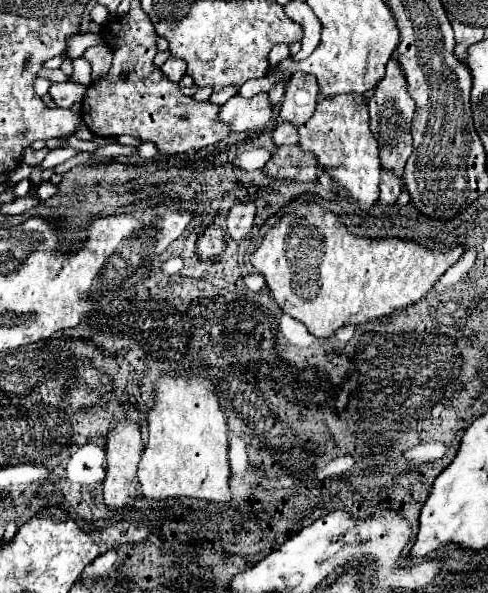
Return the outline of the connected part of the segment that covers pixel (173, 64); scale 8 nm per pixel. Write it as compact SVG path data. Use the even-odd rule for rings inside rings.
M170 56L164 64L162 64L162 70L166 72L166 76L170 76L170 80L180 80L182 76L184 76L184 72L186 72L186 64L184 64L184 60L180 60L180 58L176 58L176 56Z

